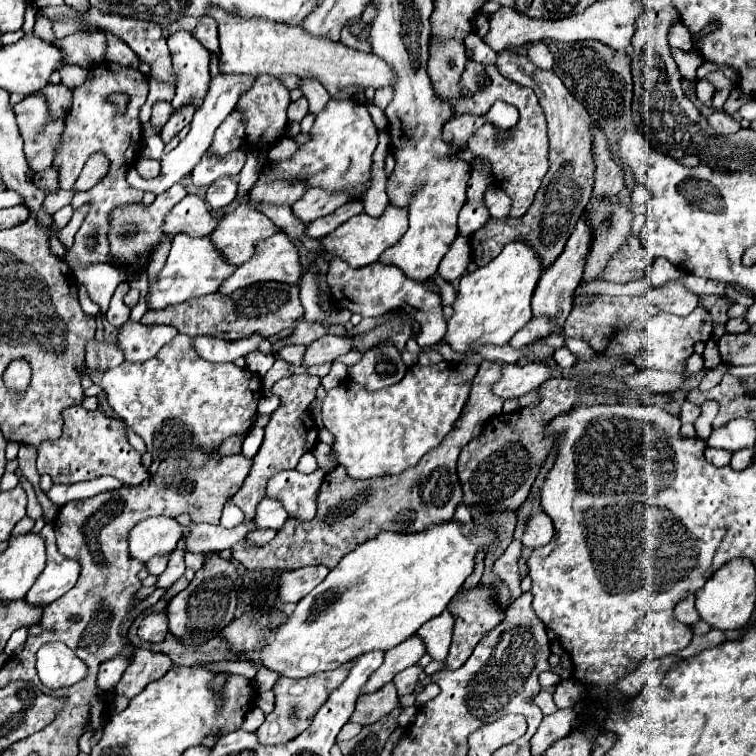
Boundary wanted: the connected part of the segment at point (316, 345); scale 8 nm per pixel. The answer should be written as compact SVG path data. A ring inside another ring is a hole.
M323 335L321 339L307 345L307 351L303 357L303 367L311 367L311 365L319 365L319 363L331 363L339 355L345 355L347 351L351 351L351 347L353 347L353 341L349 335L345 335L345 337Z

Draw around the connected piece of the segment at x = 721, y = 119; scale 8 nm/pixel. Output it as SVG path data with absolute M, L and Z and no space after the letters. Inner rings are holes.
M719 111L719 113L711 113L711 115L707 117L707 121L709 121L709 125L711 125L717 133L721 133L721 135L737 133L737 131L741 129L741 125L739 125L737 121L733 121L733 117L729 117L729 115L723 113L723 111Z

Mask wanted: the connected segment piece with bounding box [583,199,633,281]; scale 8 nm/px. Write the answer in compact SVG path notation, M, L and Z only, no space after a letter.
M601 199L591 203L587 217L593 231L593 243L585 263L583 281L593 281L607 265L607 259L623 245L625 237L629 235L633 213L619 205L617 199Z

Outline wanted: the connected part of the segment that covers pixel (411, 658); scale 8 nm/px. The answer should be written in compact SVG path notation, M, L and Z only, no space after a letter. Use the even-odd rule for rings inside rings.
M417 635L409 637L407 641L403 641L401 645L393 647L389 651L385 651L383 665L375 671L375 675L371 675L371 679L367 679L367 683L363 685L363 691L361 693L365 695L365 693L379 691L383 685L391 683L391 679L399 671L415 665L423 653L425 653L425 645L423 645L423 641Z

